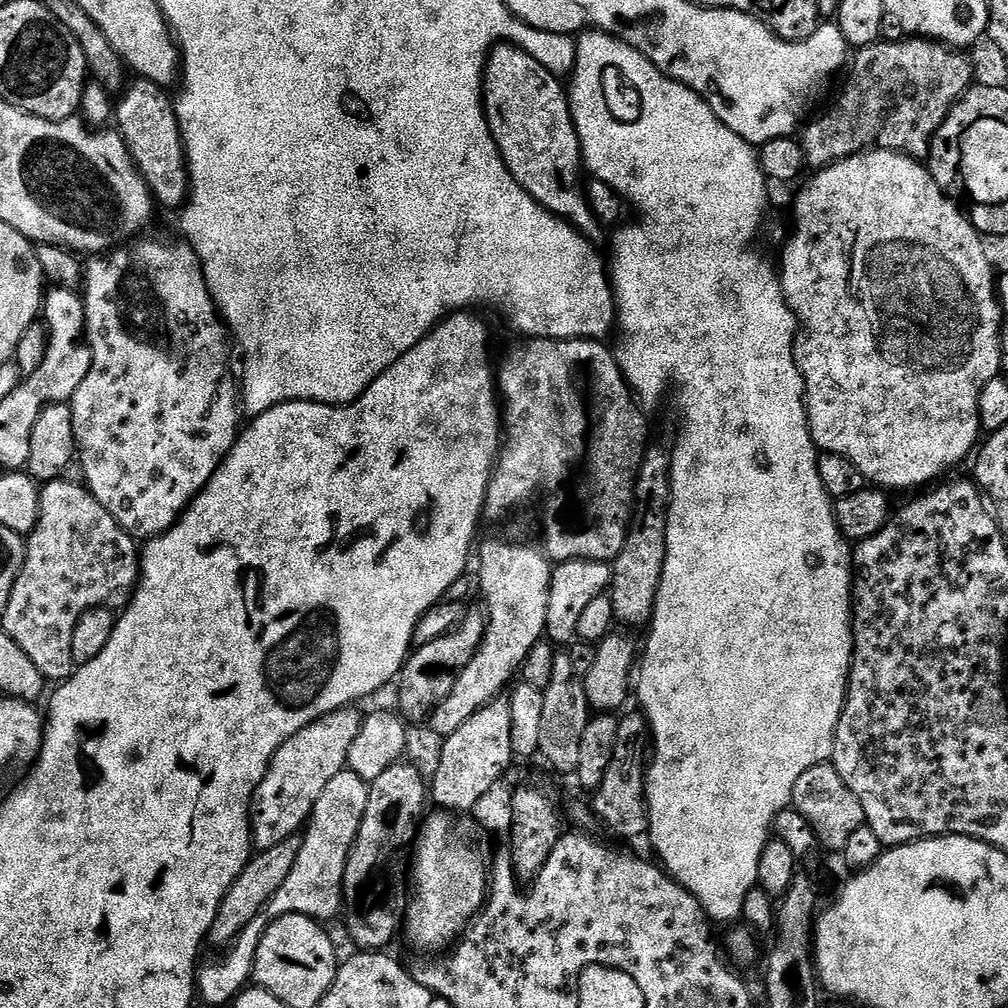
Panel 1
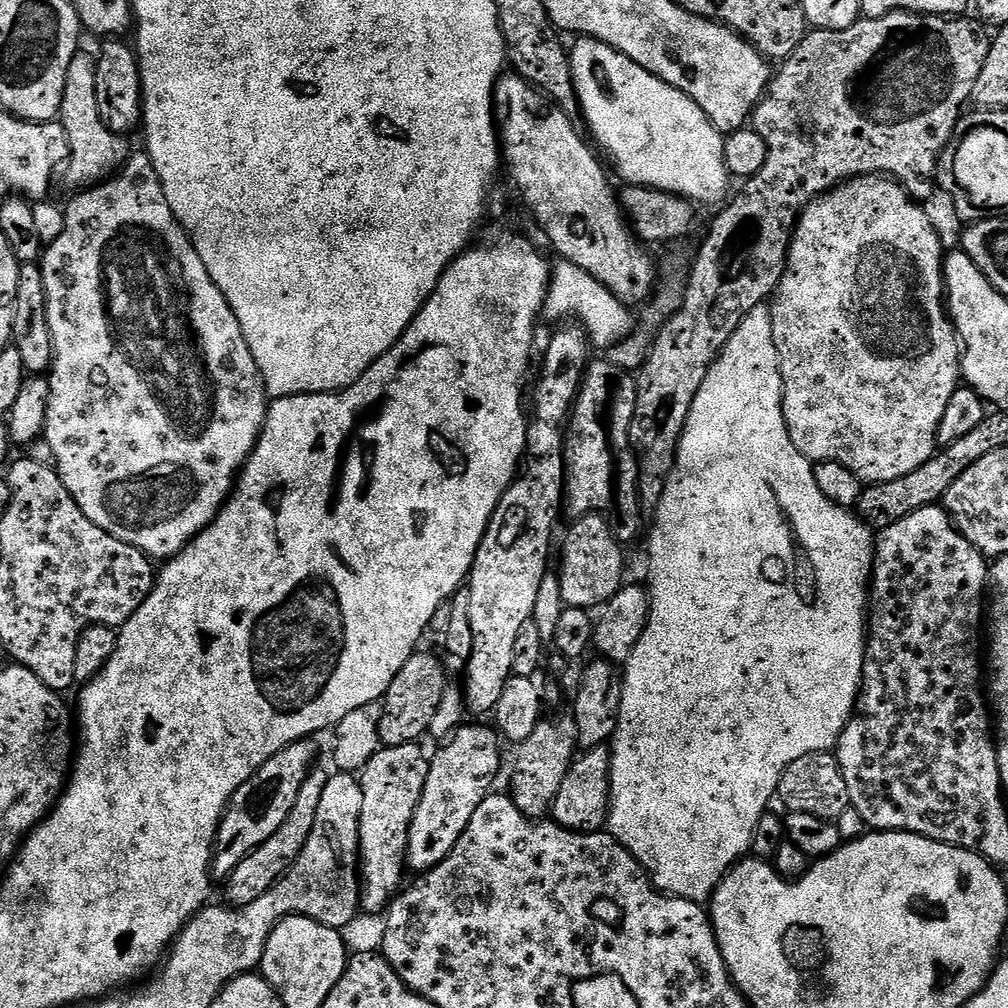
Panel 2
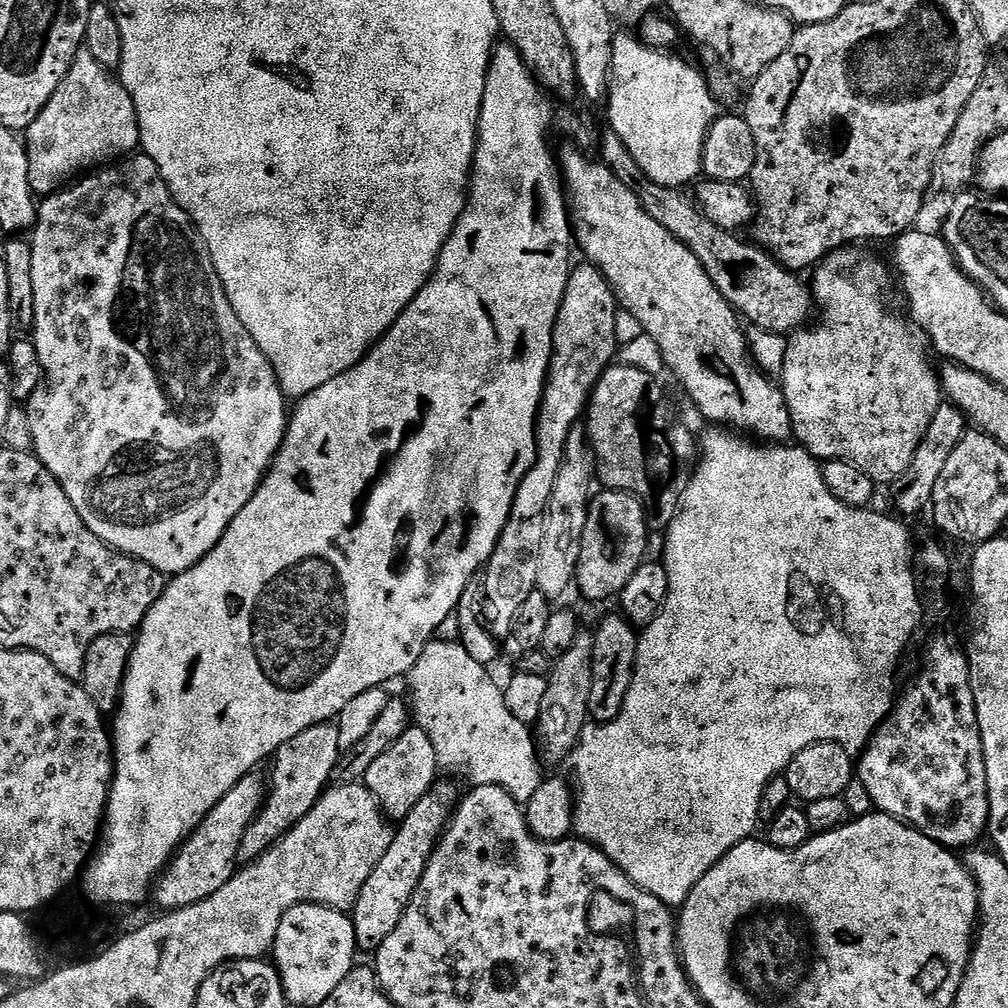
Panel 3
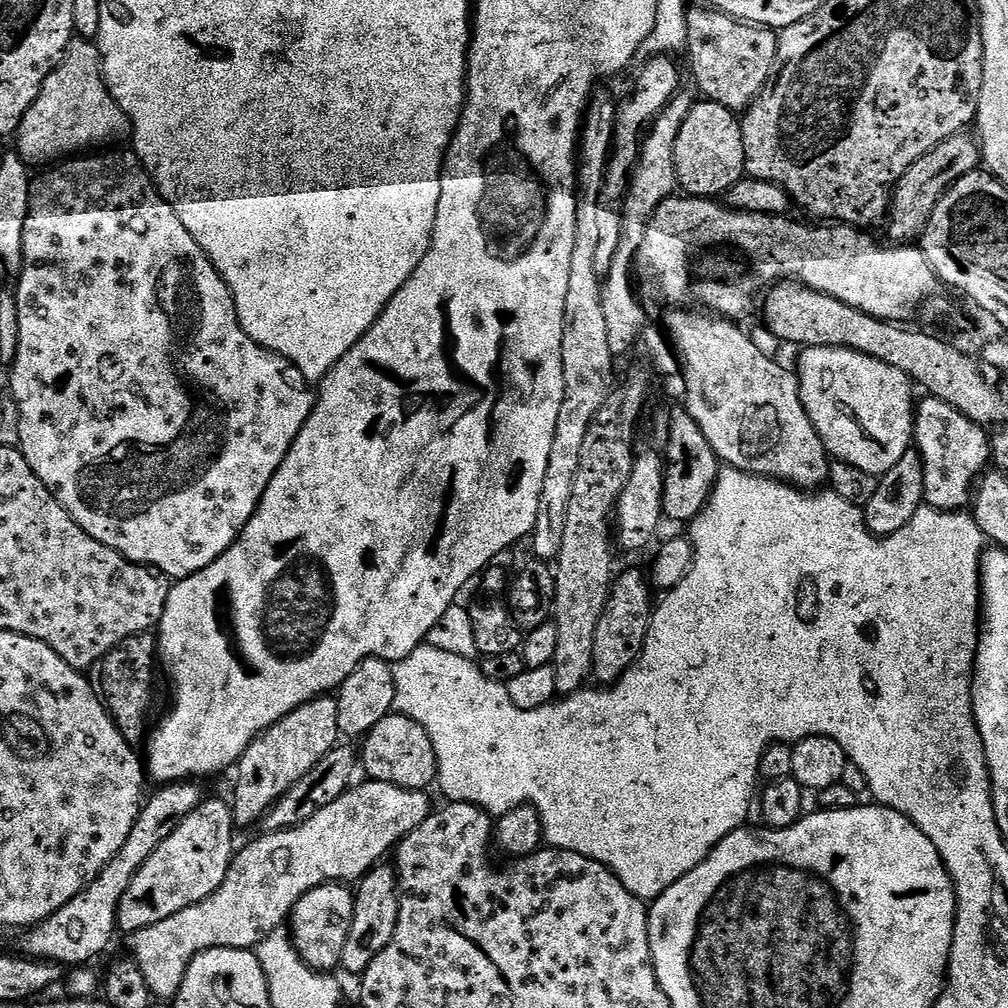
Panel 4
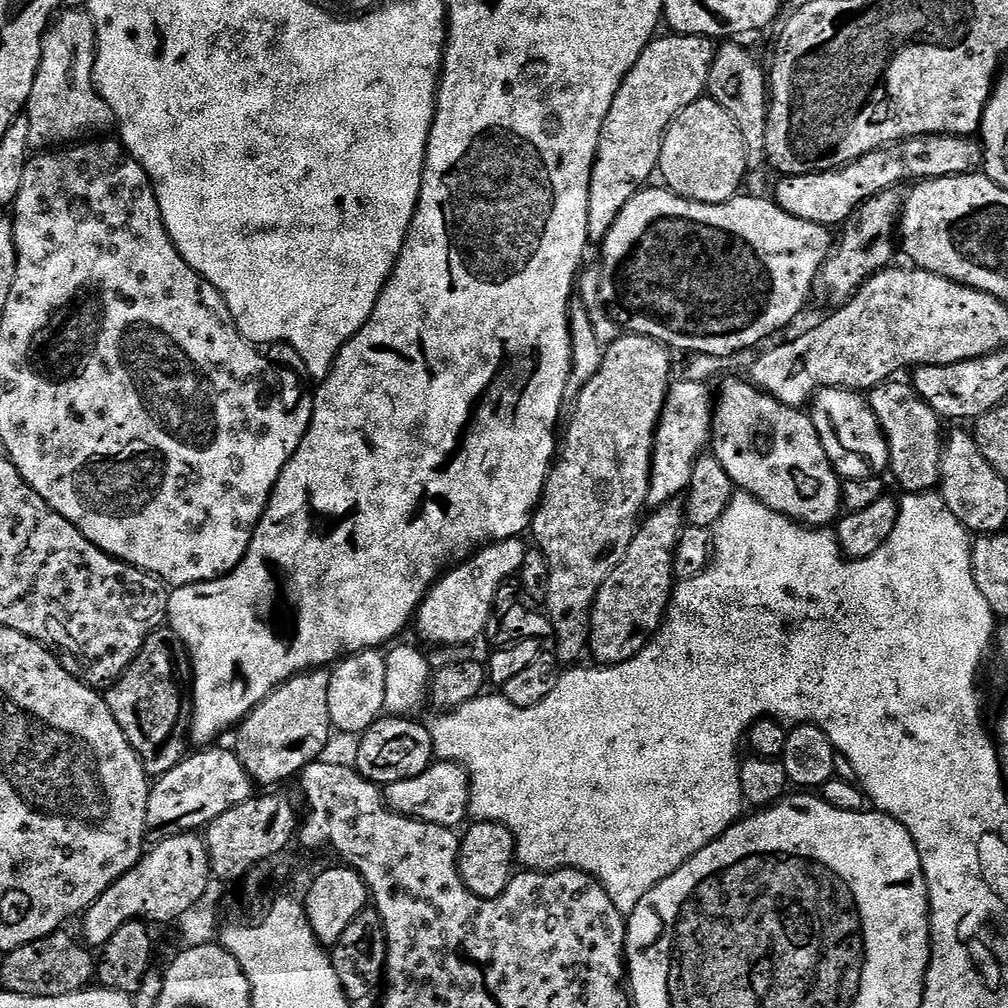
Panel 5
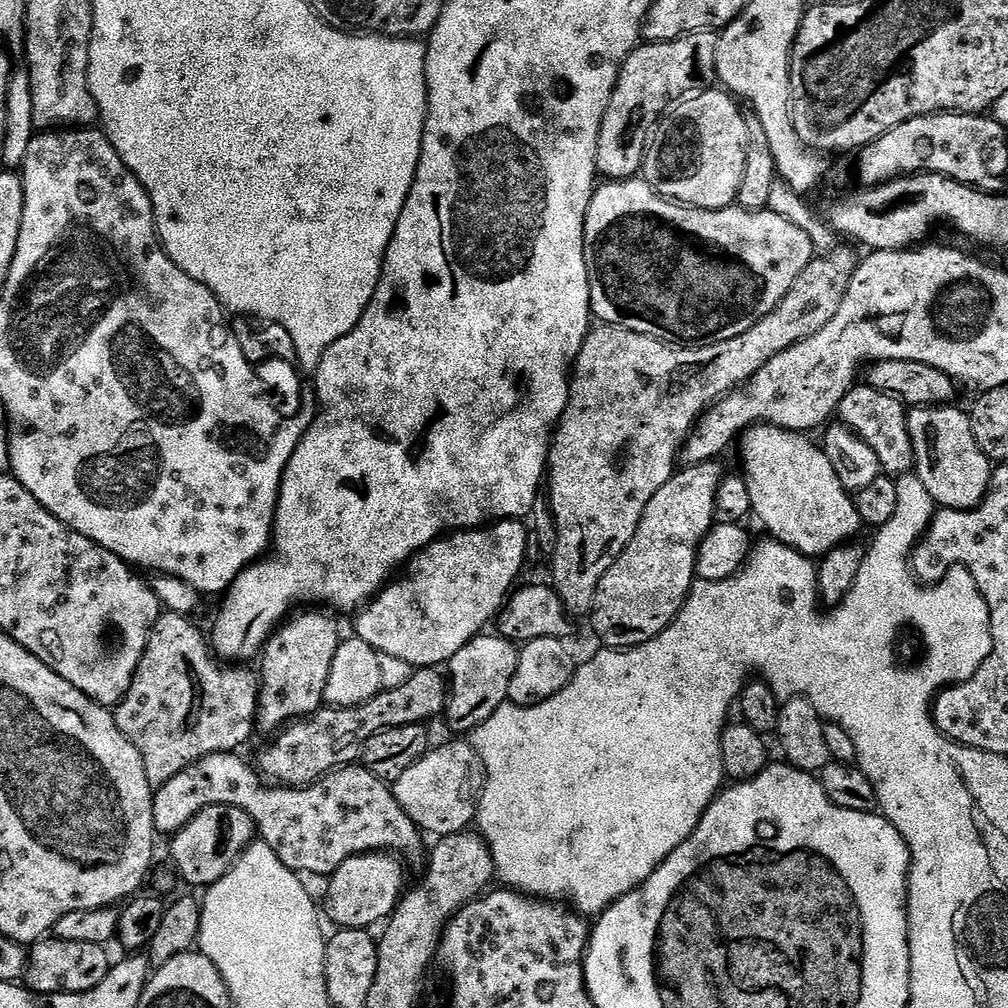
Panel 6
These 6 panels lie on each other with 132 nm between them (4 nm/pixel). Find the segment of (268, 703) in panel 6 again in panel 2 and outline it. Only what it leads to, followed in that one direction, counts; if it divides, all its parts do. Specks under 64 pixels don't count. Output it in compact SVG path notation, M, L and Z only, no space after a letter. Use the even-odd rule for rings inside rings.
M313 770L309 772L306 782L302 784L302 790L298 792L298 802L294 804L294 810L290 810L290 818L262 842L226 878L228 884L224 888L224 896L229 905L234 908L245 908L250 902L258 902L266 890L270 890L282 877L288 873L288 867L296 861L298 854L302 854L302 846L306 846L306 838L310 838L310 830L314 830L314 818L318 818L318 806L322 806L322 794L326 790L326 782L329 773Z

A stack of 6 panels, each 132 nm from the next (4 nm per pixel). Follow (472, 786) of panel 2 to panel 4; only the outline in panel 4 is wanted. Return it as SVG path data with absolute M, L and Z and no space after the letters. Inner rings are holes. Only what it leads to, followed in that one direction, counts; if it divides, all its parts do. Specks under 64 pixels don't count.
M377 866L355 885L354 918L350 922L350 934L346 934L346 947L342 949L340 968L343 971L362 974L386 950L394 930L398 926L398 906L400 893L395 871L391 867Z

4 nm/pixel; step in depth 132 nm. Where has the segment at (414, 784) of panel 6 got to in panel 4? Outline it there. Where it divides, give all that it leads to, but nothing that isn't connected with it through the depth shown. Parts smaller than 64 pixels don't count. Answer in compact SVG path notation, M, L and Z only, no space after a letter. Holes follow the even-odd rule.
M365 779L364 784L357 783L335 800L330 806L322 806L314 818L302 822L297 828L285 828L283 832L260 834L244 849L237 851L232 857L232 865L228 868L226 878L210 898L198 902L194 906L186 906L186 910L178 910L174 918L166 918L162 922L154 922L131 937L131 959L138 962L142 974L146 974L146 982L150 986L153 997L160 996L168 1002L175 1001L178 990L184 981L190 962L198 954L211 948L246 948L255 949L269 934L277 931L280 924L289 919L296 903L310 890L323 884L341 882L359 882L367 872L381 863L384 855L391 853L400 841L405 840L434 811L434 804L428 801L429 793L414 788L399 788L390 782Z

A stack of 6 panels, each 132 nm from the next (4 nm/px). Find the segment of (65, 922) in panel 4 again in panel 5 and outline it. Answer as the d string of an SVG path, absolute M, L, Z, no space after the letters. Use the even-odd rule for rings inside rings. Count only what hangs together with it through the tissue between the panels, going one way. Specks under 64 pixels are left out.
M208 746L185 755L180 763L162 774L149 787L146 802L146 826L149 830L161 828L165 837L181 836L184 832L203 829L214 818L234 810L242 802L253 799L254 781L236 757L231 747Z

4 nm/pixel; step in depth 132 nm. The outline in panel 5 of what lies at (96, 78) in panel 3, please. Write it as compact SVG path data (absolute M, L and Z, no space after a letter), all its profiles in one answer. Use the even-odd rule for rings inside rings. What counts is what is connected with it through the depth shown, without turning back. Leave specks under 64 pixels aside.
M84 8L61 11L49 24L48 33L44 35L34 90L30 90L26 109L30 126L29 149L52 150L57 146L68 146L85 138L111 133L108 132L111 128L113 131L112 107L100 97L94 82L95 61L96 27L92 15Z

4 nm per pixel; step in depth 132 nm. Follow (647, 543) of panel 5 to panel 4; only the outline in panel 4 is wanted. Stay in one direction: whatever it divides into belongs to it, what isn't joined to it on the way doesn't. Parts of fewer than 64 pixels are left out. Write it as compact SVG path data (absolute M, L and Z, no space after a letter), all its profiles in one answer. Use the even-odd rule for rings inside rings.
M624 572L615 577L608 594L606 610L598 622L598 630L594 634L594 662L592 676L600 686L611 686L622 678L624 671L638 658L642 646L646 642L648 622L652 618L654 607L653 589L644 572Z

